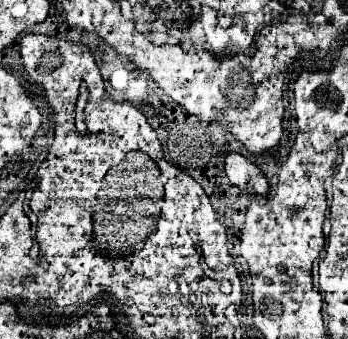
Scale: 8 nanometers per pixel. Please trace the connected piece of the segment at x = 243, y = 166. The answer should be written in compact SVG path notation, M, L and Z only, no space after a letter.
M233 151L225 157L225 175L235 187L239 187L245 193L253 193L253 195L269 193L269 183L263 171L241 153Z

